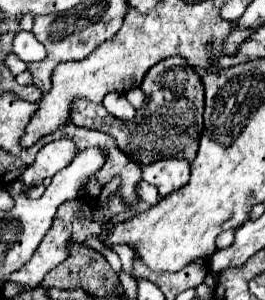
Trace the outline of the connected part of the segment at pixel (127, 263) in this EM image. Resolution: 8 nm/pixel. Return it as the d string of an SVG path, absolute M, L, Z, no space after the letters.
M125 245L115 246L111 250L121 258L122 269L127 274L132 275L135 252Z

